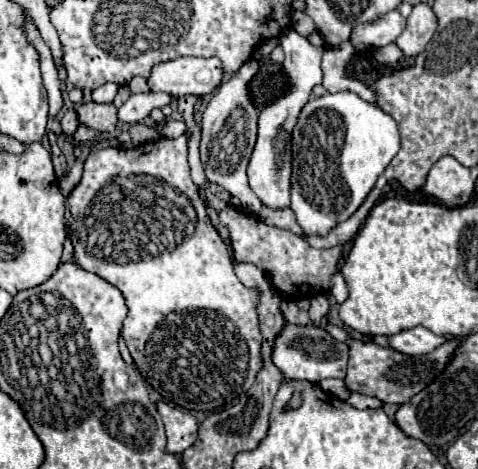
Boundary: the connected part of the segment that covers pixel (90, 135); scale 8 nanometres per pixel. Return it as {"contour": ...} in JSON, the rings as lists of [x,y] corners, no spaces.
{"contour":[[[80,125],[80,127],[78,127],[78,131],[74,133],[74,143],[84,143],[84,141],[96,141],[96,137],[98,137],[98,131],[92,131],[92,129],[88,129],[88,127]]]}

